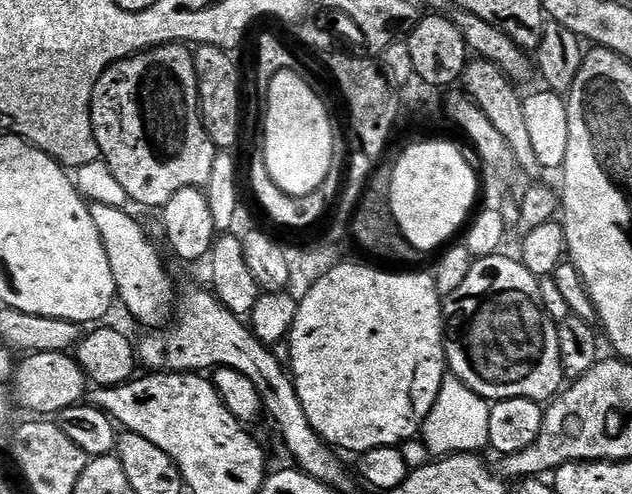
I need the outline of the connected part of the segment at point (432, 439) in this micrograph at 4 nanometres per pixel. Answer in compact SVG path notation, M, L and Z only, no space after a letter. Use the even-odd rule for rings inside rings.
M448 376L437 395L437 403L433 403L433 411L429 411L425 419L421 440L436 458L449 457L452 453L479 453L483 448L486 450L489 445L490 409L486 397L474 393L458 377Z

